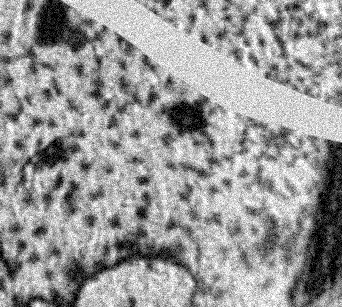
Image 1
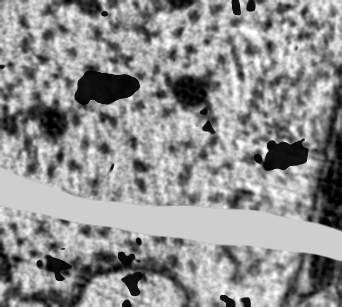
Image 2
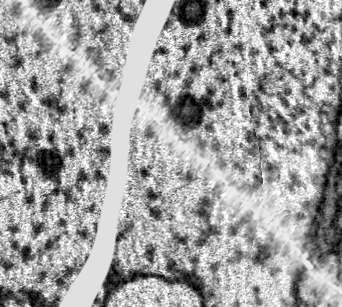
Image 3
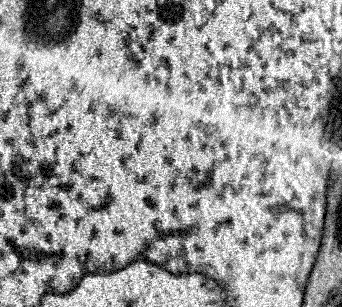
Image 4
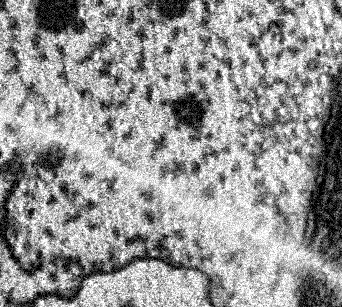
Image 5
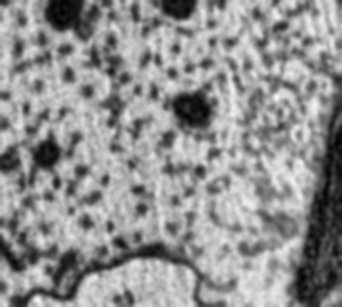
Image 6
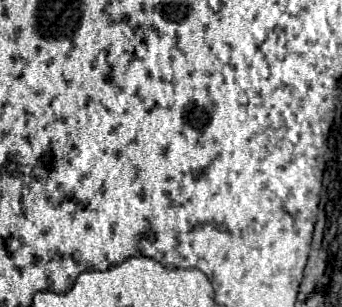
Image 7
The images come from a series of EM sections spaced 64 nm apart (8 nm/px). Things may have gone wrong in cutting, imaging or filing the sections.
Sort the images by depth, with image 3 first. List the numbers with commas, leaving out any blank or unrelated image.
3, 2, 1, 6, 5, 7, 4

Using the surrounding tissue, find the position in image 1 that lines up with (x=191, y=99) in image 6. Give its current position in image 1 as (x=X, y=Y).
(x=188, y=111)

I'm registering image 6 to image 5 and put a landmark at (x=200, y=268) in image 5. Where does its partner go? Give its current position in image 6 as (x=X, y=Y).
(x=195, y=265)

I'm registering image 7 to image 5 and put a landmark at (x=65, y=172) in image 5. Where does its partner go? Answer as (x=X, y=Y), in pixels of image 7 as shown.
(x=60, y=170)

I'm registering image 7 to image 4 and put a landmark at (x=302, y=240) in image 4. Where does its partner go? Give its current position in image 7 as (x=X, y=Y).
(x=297, y=238)

